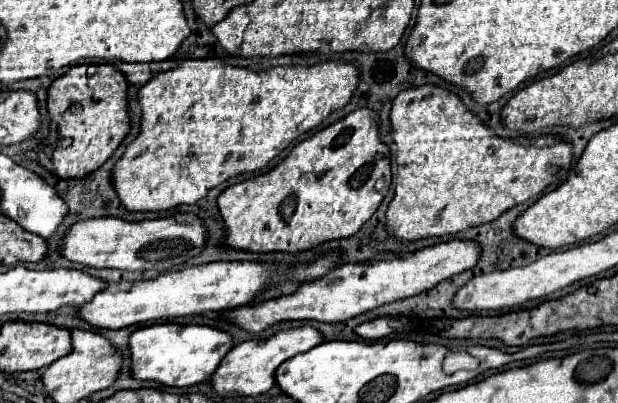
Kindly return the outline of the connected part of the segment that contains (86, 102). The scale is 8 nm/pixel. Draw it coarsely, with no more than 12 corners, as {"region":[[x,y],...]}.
{"region":[[108,63],[56,77],[38,161],[86,177],[130,131],[126,75]]}

